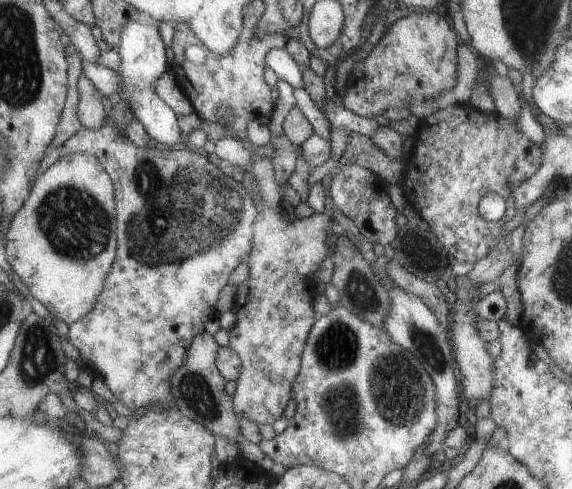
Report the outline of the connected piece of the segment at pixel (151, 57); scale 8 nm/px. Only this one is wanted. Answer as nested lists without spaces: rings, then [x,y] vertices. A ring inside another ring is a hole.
[[[141,16],[128,21],[122,27],[122,34],[116,50],[120,56],[120,65],[116,72],[120,77],[123,89],[120,89],[120,95],[117,98],[124,99],[128,103],[128,112],[131,112],[144,127],[150,139],[170,147],[180,140],[180,133],[174,111],[154,93],[154,81],[167,72],[166,62],[169,60],[169,54],[163,46],[158,26],[154,20]]]

